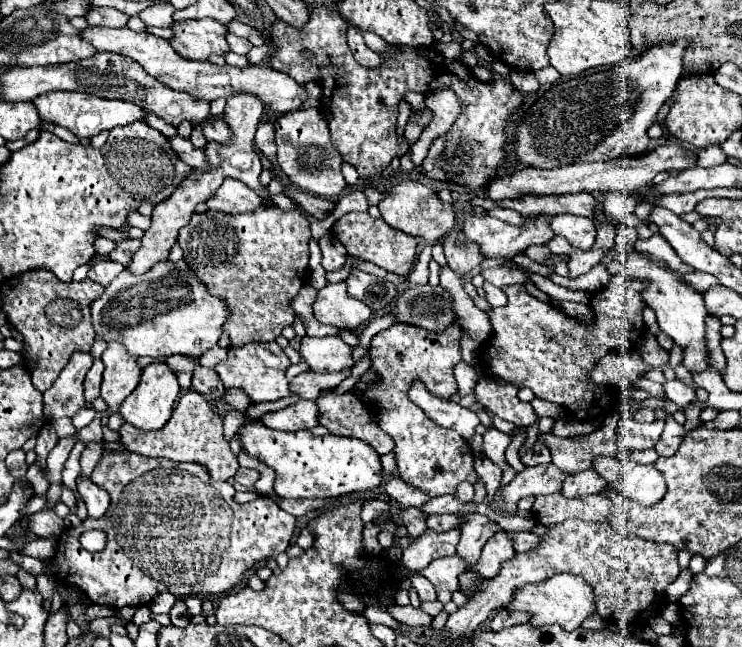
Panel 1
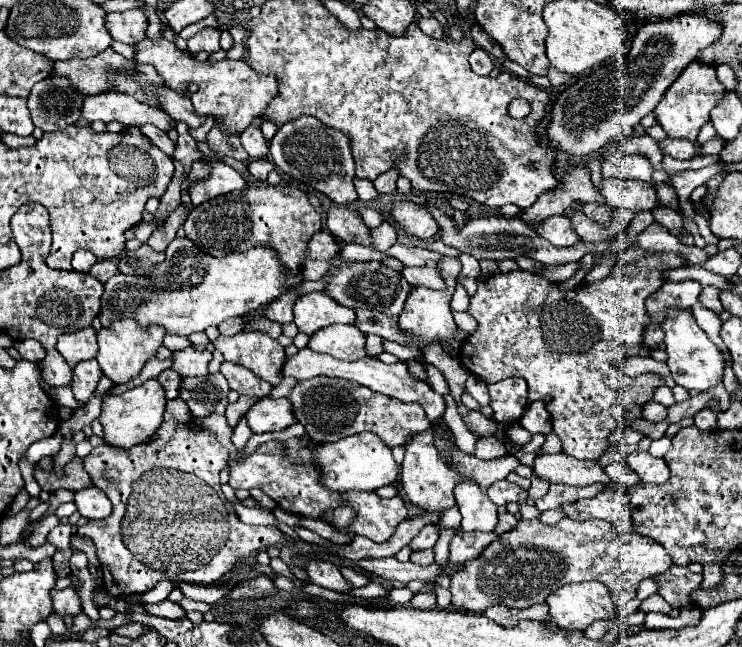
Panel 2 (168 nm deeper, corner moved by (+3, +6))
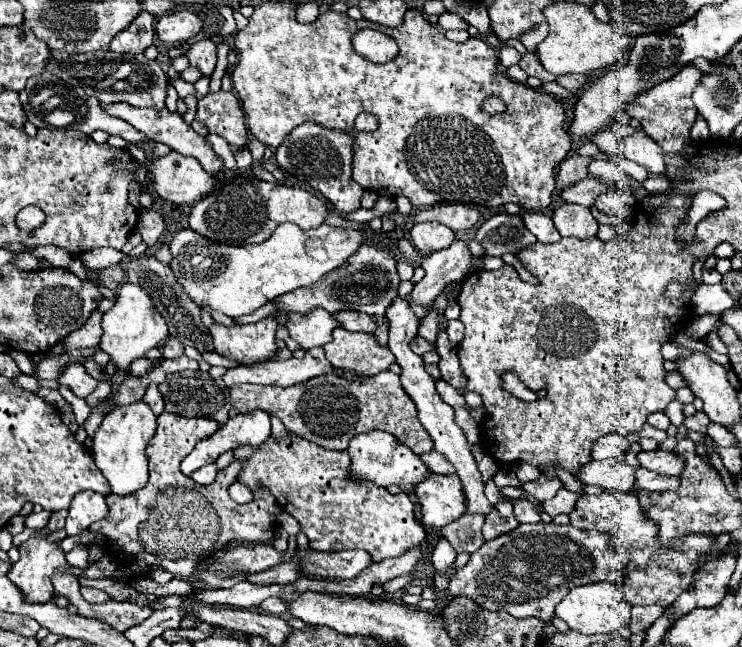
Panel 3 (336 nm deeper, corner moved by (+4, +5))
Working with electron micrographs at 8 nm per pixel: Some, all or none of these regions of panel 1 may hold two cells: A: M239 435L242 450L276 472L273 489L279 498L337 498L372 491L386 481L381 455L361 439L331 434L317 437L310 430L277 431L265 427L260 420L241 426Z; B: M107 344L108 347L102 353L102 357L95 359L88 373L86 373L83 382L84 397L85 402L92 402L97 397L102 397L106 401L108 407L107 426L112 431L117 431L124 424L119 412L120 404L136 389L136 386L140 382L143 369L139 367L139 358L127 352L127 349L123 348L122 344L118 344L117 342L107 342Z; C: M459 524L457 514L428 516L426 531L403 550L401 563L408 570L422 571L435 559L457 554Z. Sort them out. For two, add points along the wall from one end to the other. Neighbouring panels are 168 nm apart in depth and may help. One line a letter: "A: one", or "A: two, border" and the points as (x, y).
A: one
B: two, border (100, 358), (103, 365), (100, 383), (101, 396)
C: two, border (427, 528), (436, 532), (443, 532), (455, 527), (458, 528)

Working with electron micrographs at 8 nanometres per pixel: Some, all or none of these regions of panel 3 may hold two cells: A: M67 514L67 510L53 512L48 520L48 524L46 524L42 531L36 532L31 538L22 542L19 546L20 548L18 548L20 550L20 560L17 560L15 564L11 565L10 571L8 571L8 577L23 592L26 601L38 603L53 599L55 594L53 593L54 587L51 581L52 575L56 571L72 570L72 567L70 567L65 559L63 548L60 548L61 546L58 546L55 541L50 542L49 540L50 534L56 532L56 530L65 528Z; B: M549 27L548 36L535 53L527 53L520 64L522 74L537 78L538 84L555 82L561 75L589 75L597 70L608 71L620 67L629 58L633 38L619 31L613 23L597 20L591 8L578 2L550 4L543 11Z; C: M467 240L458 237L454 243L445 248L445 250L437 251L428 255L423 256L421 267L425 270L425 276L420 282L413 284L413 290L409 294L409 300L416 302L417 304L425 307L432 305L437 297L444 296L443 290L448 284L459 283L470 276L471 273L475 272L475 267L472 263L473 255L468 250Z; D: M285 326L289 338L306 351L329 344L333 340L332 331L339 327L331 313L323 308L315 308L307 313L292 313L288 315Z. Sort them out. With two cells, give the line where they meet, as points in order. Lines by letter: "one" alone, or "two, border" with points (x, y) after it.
A: one
B: two, border (535, 53), (538, 62), (556, 77)
C: one
D: one

